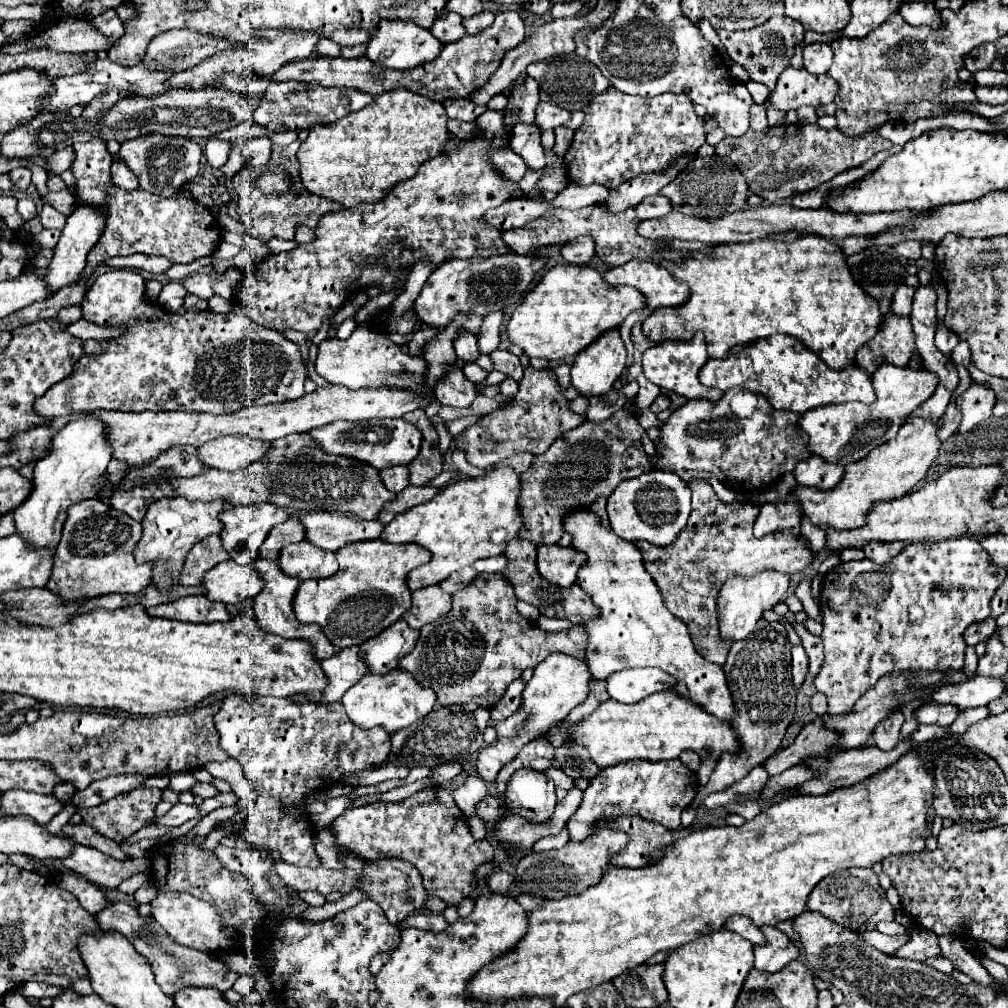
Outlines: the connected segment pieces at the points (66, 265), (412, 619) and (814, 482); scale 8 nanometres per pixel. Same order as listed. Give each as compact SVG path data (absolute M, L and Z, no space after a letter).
M80 205L66 221L66 227L62 229L62 237L58 241L58 247L54 249L54 259L48 267L48 275L46 281L50 285L52 291L58 291L74 281L78 281L84 265L86 265L86 255L90 253L90 249L98 243L98 237L102 235L102 229L106 227L106 209L98 209L92 205Z
M438 585L430 589L418 589L418 593L412 593L412 607L406 611L404 621L412 629L420 629L426 623L444 617L450 609L452 609L452 595L444 593Z
M808 457L794 469L794 477L798 485L816 487L820 491L832 489L844 475L844 469L838 469L838 465L822 465L818 457Z

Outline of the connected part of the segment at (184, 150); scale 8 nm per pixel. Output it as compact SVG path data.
M146 135L134 141L124 141L118 153L128 169L138 177L140 189L160 195L172 197L184 183L192 181L198 175L202 147L186 137L168 137L168 135Z

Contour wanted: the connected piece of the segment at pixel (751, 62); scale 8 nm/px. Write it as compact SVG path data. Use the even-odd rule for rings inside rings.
M782 15L782 17L770 17L764 25L754 27L750 31L730 33L724 29L718 29L718 37L724 43L724 47L728 49L730 59L742 65L748 71L750 79L764 83L768 89L774 89L774 81L788 67L790 57L794 55L794 45L802 43L804 39L804 27L798 21Z

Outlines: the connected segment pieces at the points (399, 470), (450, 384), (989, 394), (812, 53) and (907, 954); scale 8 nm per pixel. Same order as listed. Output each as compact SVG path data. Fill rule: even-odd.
M398 465L394 469L382 469L380 479L382 479L386 489L390 489L394 493L400 493L408 485L408 469L402 467L402 465Z
M452 365L434 385L434 395L442 405L452 407L470 407L472 401L478 397L476 383L464 377L464 371Z
M972 383L958 399L956 405L962 409L962 423L958 433L968 433L978 423L988 419L992 415L992 407L996 403L996 395L992 389L986 389L986 385Z
M812 43L804 47L804 69L822 75L832 65L832 49L828 43Z
M914 927L912 937L906 945L902 945L894 957L900 959L914 959L914 961L926 961L930 957L940 957L940 949L938 949L938 937L926 933L926 929L918 929Z

